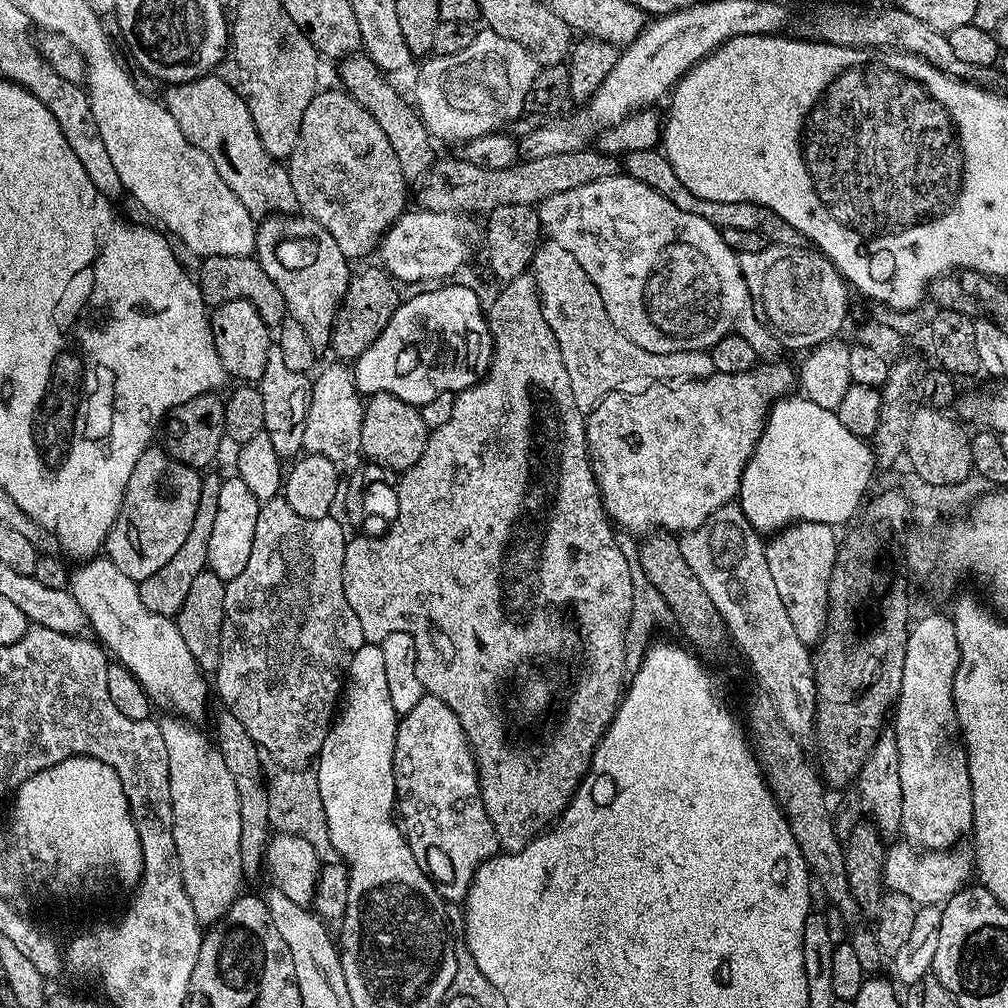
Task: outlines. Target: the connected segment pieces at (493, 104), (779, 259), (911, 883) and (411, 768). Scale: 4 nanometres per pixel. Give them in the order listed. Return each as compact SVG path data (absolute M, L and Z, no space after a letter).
M487 30L477 31L474 42L466 46L466 50L458 50L458 54L445 56L433 55L425 59L416 76L415 107L420 113L428 132L437 141L456 140L463 142L485 136L488 132L499 132L505 126L521 119L525 115L524 103L529 103L530 93L541 64L518 42L510 42L510 38L502 38L502 34L494 34Z
M771 243L758 254L739 255L739 268L760 319L781 345L803 350L811 350L841 335L840 327L848 320L850 293L835 264L819 251L808 251Z
M907 842L899 843L887 849L883 885L887 891L906 894L906 898L913 900L917 906L943 906L955 892L960 891L971 881L968 879L973 879L974 852L971 847L953 846L943 852L925 851L918 854L913 845Z
M426 694L410 714L399 717L394 774L395 811L404 841L426 869L441 900L459 905L468 894L478 866L497 855L500 843L486 814L486 806L482 806L472 744L458 722L458 714L454 714L442 698Z

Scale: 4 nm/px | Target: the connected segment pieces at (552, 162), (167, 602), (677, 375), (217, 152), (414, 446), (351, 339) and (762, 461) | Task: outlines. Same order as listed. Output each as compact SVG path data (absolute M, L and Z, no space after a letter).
M583 148L568 151L566 154L554 154L549 157L524 160L511 168L483 168L459 158L453 160L437 159L431 170L420 177L414 188L414 200L425 212L450 212L469 214L481 212L487 214L498 206L531 204L539 206L542 201L555 193L572 190L589 182L601 181L621 175L621 161L611 153L597 149Z
M205 475L200 481L200 497L198 498L198 514L194 514L194 526L190 526L190 534L186 534L186 542L170 557L166 566L161 566L150 578L139 581L142 606L146 610L154 610L154 614L176 617L182 610L182 602L186 602L186 593L194 583L194 578L208 568L210 554L210 533L214 531L214 518L218 515L218 490L221 477Z
M532 264L530 269L536 277L536 286L540 293L540 305L544 311L554 338L562 350L562 362L566 362L566 374L570 374L570 390L579 393L582 388L582 404L591 410L605 400L612 392L632 386L635 380L640 382L683 382L701 380L716 373L711 351L707 352L671 352L654 354L634 346L610 322L602 294L590 282L582 266L576 268L540 268Z
M216 75L199 76L185 84L165 87L162 95L164 108L170 118L178 122L178 130L182 130L191 144L214 162L218 178L234 190L234 198L246 206L253 218L295 213L298 205L287 167L273 159L266 146L262 146L247 99Z
M374 392L367 397L364 405L364 421L362 422L362 442L360 452L368 455L371 463L379 464L381 469L393 468L396 474L402 474L418 458L422 458L422 450L426 450L426 442L430 429L422 422L417 405L402 402L394 394Z
M368 268L365 272L357 271L353 275L344 301L340 303L336 320L332 323L330 348L340 355L337 357L341 361L355 362L376 341L378 334L386 330L386 322L390 322L394 310L402 303L402 296L396 293L397 281L389 276L387 271L376 268Z
M792 394L777 400L768 413L764 433L740 479L738 503L761 534L772 534L797 522L841 526L859 508L861 511L872 468L874 457L867 439L846 430L833 409Z

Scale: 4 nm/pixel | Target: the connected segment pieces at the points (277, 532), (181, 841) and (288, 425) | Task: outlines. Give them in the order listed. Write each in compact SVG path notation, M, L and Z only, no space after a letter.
M283 498L274 500L266 500L261 503L260 513L258 514L258 526L254 526L254 546L250 546L250 559L246 561L246 570L242 570L242 574L238 574L238 578L227 581L224 586L224 621L222 622L222 658L218 662L214 673L214 692L220 695L220 700L227 711L234 714L234 718L238 718L238 722L242 722L242 726L246 726L246 734L250 734L250 738L255 744L265 747L266 750L277 760L288 768L294 768L299 765L309 753L316 752L316 747L322 746L325 733L328 728L332 727L333 719L338 711L338 701L342 696L342 685L346 679L346 673L350 662L354 658L354 654L358 654L360 647L366 643L362 634L362 625L358 622L358 614L354 614L354 610L350 610L350 602L346 602L346 594L344 593L344 583L342 582L342 566L344 565L344 545L346 543L346 535L344 536L344 528L338 521L332 520L331 515L323 516L315 520L314 518L302 518L302 514L294 514L294 510L290 508L288 503Z
M165 715L165 720L159 721L162 730L162 742L166 742L166 754L168 755L168 773L170 774L170 798L172 799L172 829L174 830L174 846L178 850L178 862L182 870L182 882L186 886L186 894L190 898L190 906L194 906L194 914L198 918L198 922L202 926L211 926L220 920L236 897L241 895L242 888L240 883L246 880L244 871L242 870L242 850L240 843L242 842L242 814L238 814L238 786L234 786L234 774L230 774L230 770L226 770L226 762L222 762L222 754L220 749L216 747L211 739L208 740L199 732L195 723L189 722L183 718L177 718L175 715Z
M274 342L266 358L266 370L258 382L262 394L262 418L265 434L270 438L274 450L281 458L296 458L301 455L306 434L306 414L312 397L312 380L298 370L290 370L282 358L282 350Z

